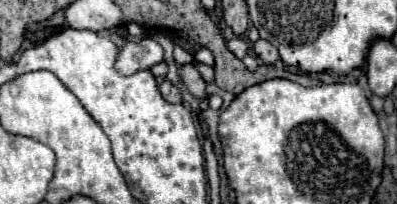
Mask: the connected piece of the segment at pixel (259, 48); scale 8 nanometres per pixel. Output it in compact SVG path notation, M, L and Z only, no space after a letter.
M265 39L255 41L255 43L253 43L253 51L255 51L257 57L259 57L261 61L265 61L265 63L275 63L275 61L279 59L279 53L277 53L275 45L271 45L271 43L265 41Z

